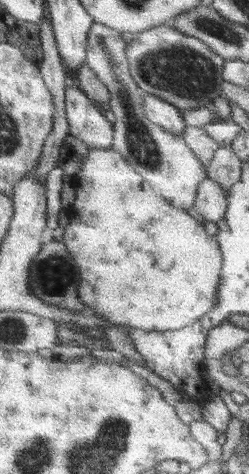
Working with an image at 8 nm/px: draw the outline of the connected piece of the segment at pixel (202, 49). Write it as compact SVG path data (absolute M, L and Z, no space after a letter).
M171 24L156 26L142 35L135 36L135 40L128 44L128 58L132 65L132 74L144 92L162 97L182 110L210 108L217 98L225 97L224 86L227 81L224 68L227 61L200 38L184 34Z

